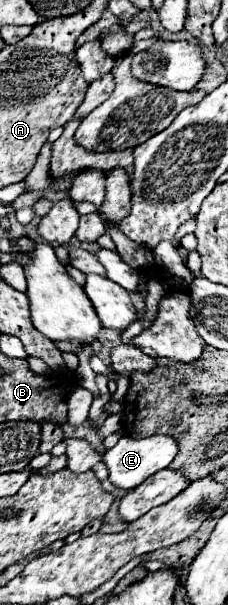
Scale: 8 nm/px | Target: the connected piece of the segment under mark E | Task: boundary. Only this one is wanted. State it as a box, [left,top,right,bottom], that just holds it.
[104,435,178,489]

